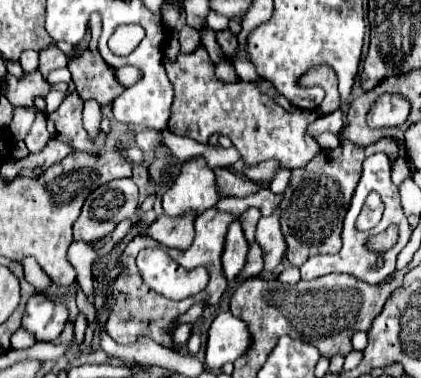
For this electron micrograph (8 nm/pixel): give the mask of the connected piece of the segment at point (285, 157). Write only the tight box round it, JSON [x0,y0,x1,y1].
[164,46,320,168]

